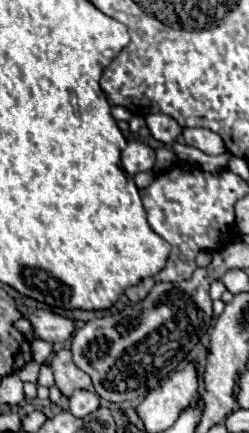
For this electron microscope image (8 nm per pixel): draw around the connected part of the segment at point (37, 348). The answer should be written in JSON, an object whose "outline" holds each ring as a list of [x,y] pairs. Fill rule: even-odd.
{"outline":[[[40,339],[30,342],[33,360],[39,364],[47,361],[52,353],[53,345]]]}

